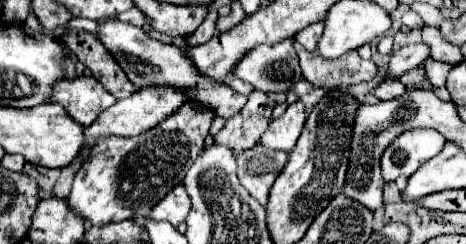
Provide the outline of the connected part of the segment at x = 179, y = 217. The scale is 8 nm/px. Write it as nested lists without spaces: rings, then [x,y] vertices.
[[[177,185],[177,189],[173,189],[171,193],[167,193],[149,213],[151,219],[157,221],[169,221],[173,227],[177,227],[181,221],[185,221],[187,213],[191,209],[191,201],[189,195],[185,191],[183,185]]]

